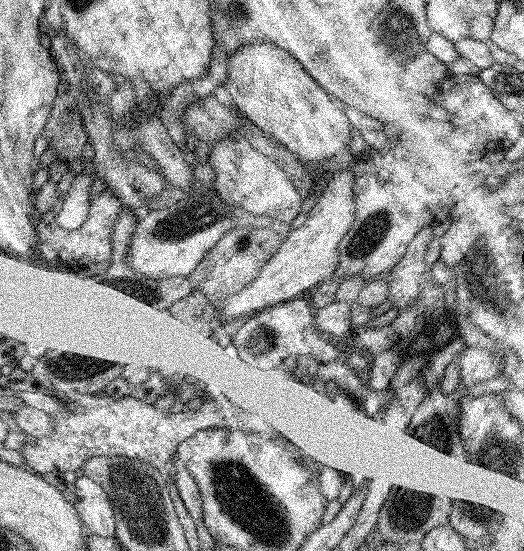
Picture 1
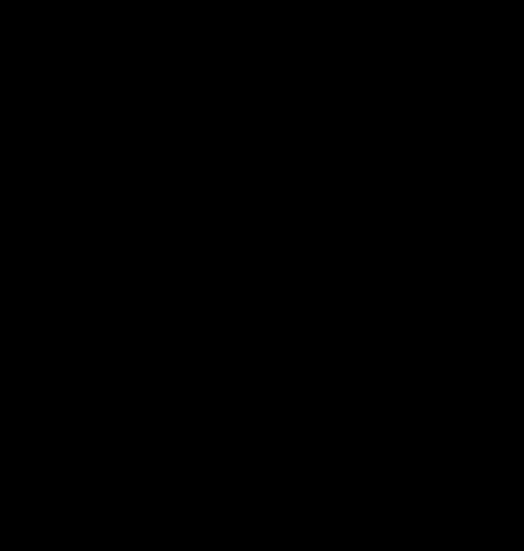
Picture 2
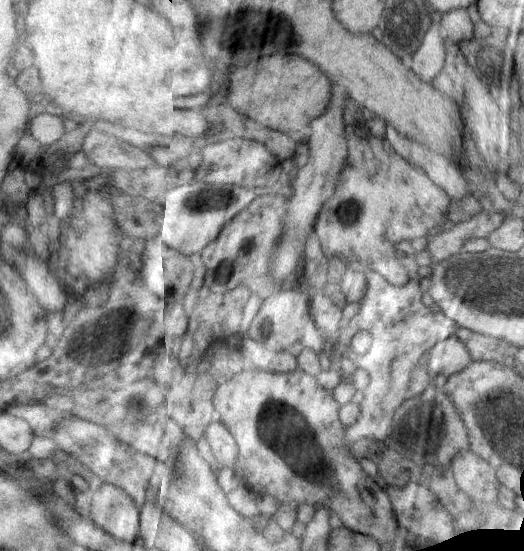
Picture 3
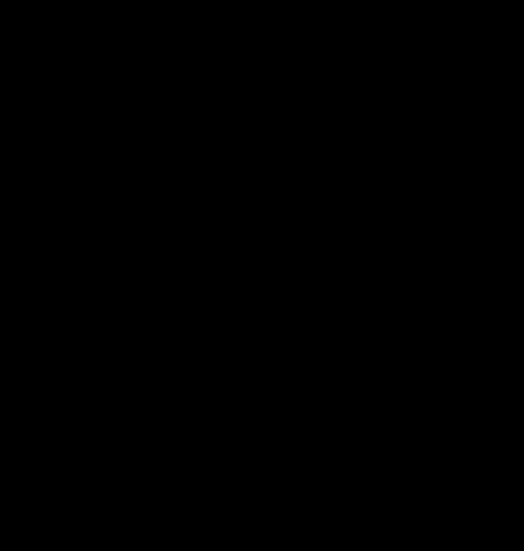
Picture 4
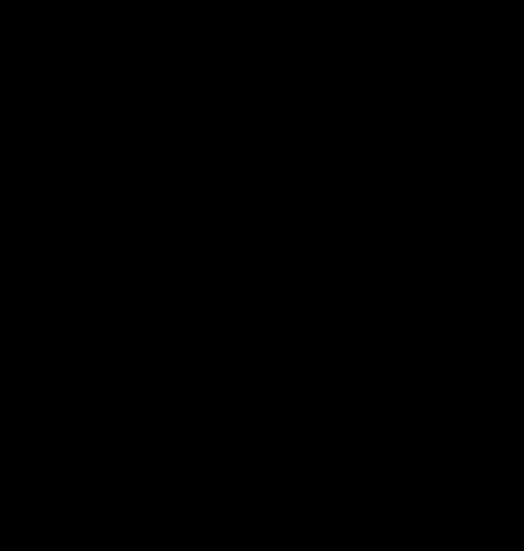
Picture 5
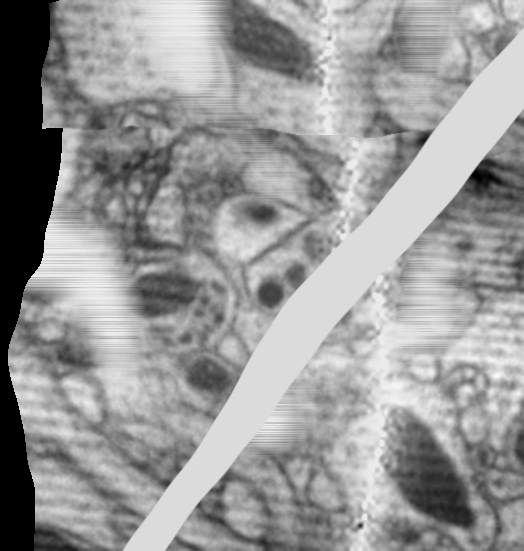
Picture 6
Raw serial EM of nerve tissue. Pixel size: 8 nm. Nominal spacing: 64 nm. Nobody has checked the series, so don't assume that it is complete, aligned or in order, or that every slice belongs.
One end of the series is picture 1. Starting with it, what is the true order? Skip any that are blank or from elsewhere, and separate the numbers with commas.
1, 3, 6

